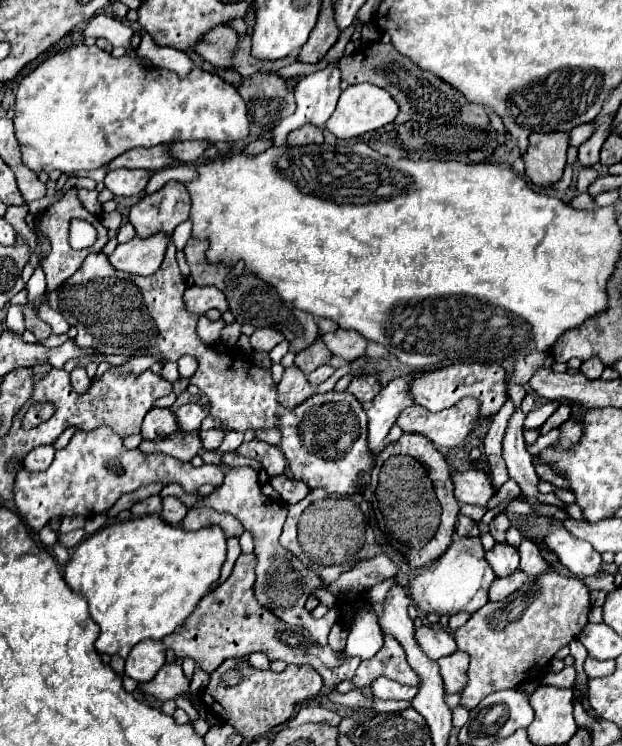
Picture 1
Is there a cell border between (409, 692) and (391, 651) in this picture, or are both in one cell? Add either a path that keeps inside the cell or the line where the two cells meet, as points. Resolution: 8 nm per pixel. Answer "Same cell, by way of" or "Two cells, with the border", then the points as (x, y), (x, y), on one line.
Two cells, with the border (371, 688), (372, 682), (376, 678), (380, 678), (380, 676), (396, 680), (400, 684), (418, 687)

